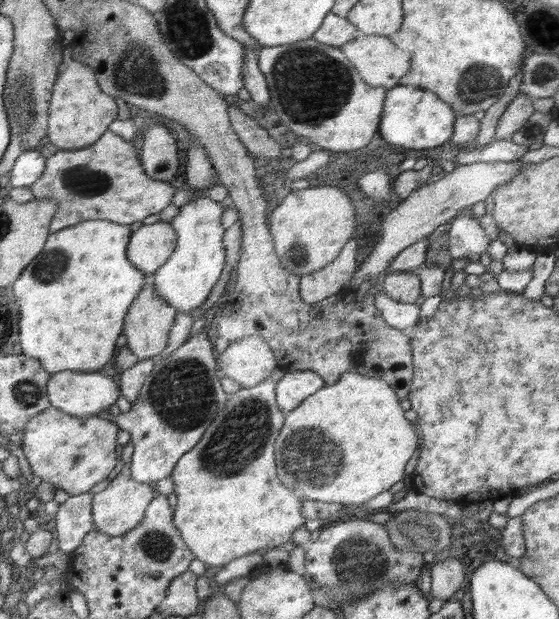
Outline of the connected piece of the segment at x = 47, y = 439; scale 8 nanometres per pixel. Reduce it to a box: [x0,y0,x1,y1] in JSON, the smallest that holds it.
[24,405,118,496]

